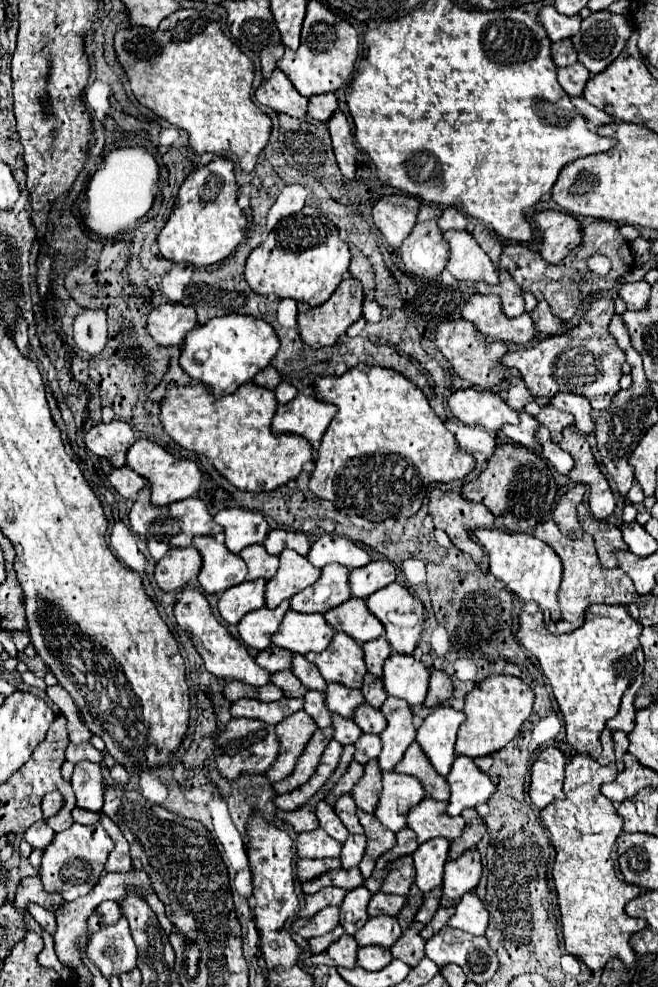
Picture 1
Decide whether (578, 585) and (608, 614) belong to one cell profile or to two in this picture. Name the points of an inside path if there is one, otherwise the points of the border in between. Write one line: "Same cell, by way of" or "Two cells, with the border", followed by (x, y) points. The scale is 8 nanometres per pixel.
Two cells, with the border (548, 629), (556, 635), (571, 633), (583, 625), (586, 611), (592, 605), (628, 604)

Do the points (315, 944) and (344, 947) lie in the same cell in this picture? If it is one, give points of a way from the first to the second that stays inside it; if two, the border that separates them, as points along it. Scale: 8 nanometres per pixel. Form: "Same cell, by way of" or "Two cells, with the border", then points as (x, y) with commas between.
Two cells, with the border (312, 954), (323, 953), (332, 943), (338, 941), (345, 932)

